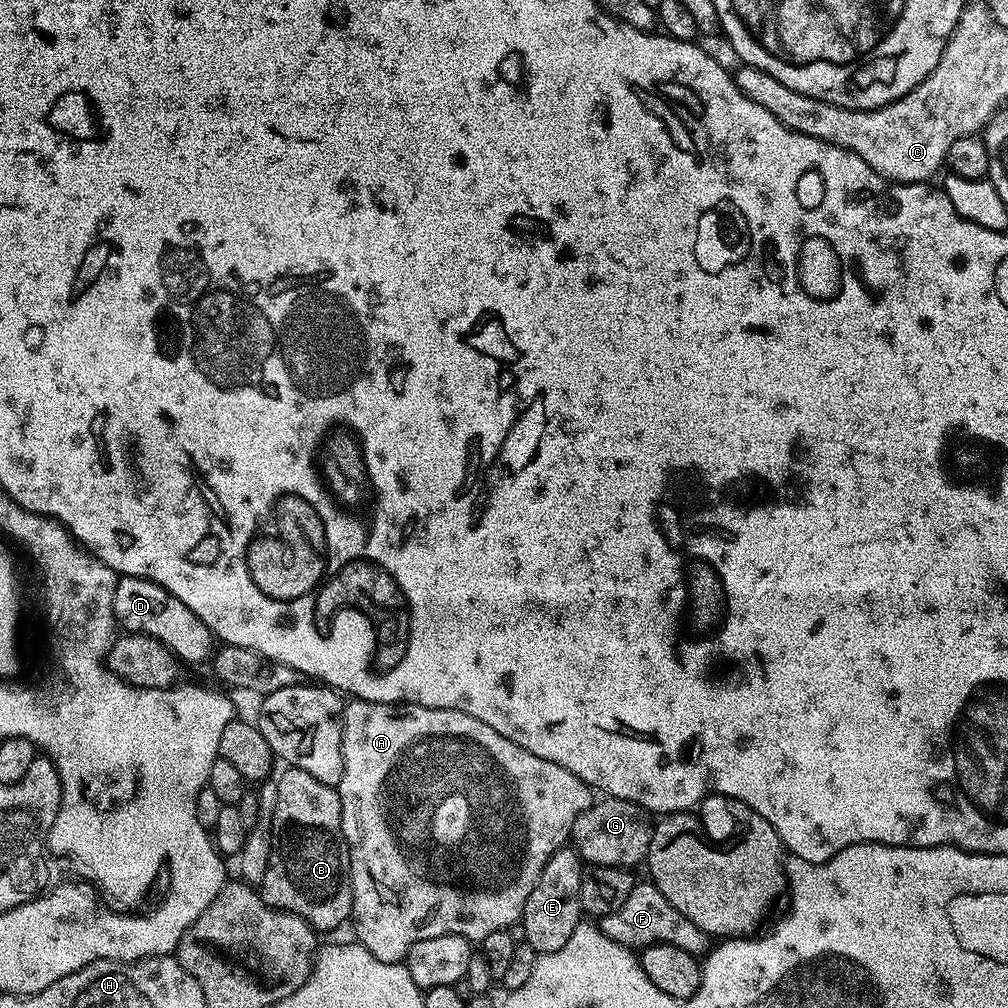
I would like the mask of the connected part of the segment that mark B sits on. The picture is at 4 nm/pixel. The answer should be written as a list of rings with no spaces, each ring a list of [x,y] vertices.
[[[291,766],[283,769],[285,772],[281,776],[275,777],[278,786],[278,806],[274,806],[274,818],[270,821],[270,847],[268,857],[270,866],[266,866],[264,880],[258,885],[261,898],[272,908],[278,908],[282,912],[289,912],[295,916],[301,916],[308,921],[311,928],[315,928],[317,933],[332,932],[339,924],[348,924],[352,914],[352,879],[350,878],[350,862],[348,861],[348,841],[344,838],[342,830],[342,802],[339,791],[331,784],[318,782],[318,778],[313,778],[311,774],[306,774],[306,770],[298,770]]]

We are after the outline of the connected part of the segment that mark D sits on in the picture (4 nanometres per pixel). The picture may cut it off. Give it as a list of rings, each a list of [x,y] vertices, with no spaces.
[[[120,576],[114,590],[114,608],[117,625],[125,633],[141,632],[144,636],[152,636],[165,648],[171,650],[177,661],[196,664],[199,660],[207,661],[214,650],[214,637],[209,628],[190,610],[190,606],[182,606],[174,594],[170,594],[162,586],[137,576]]]

